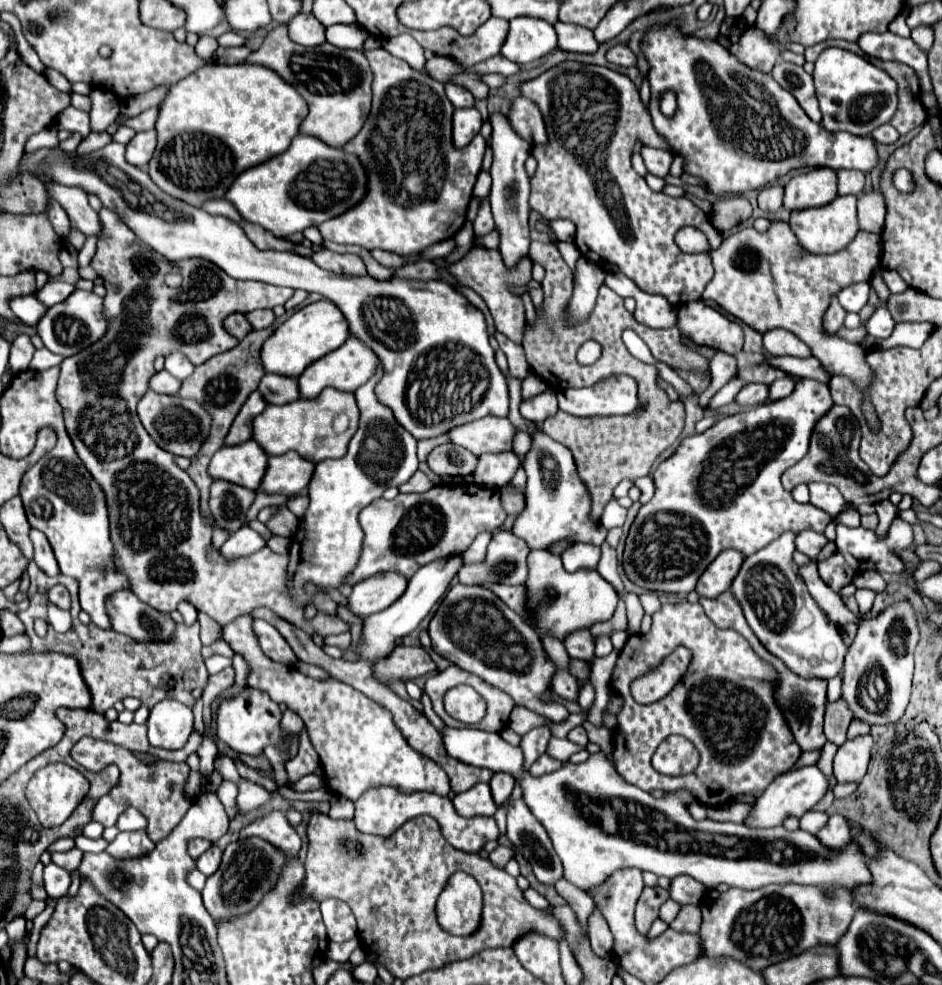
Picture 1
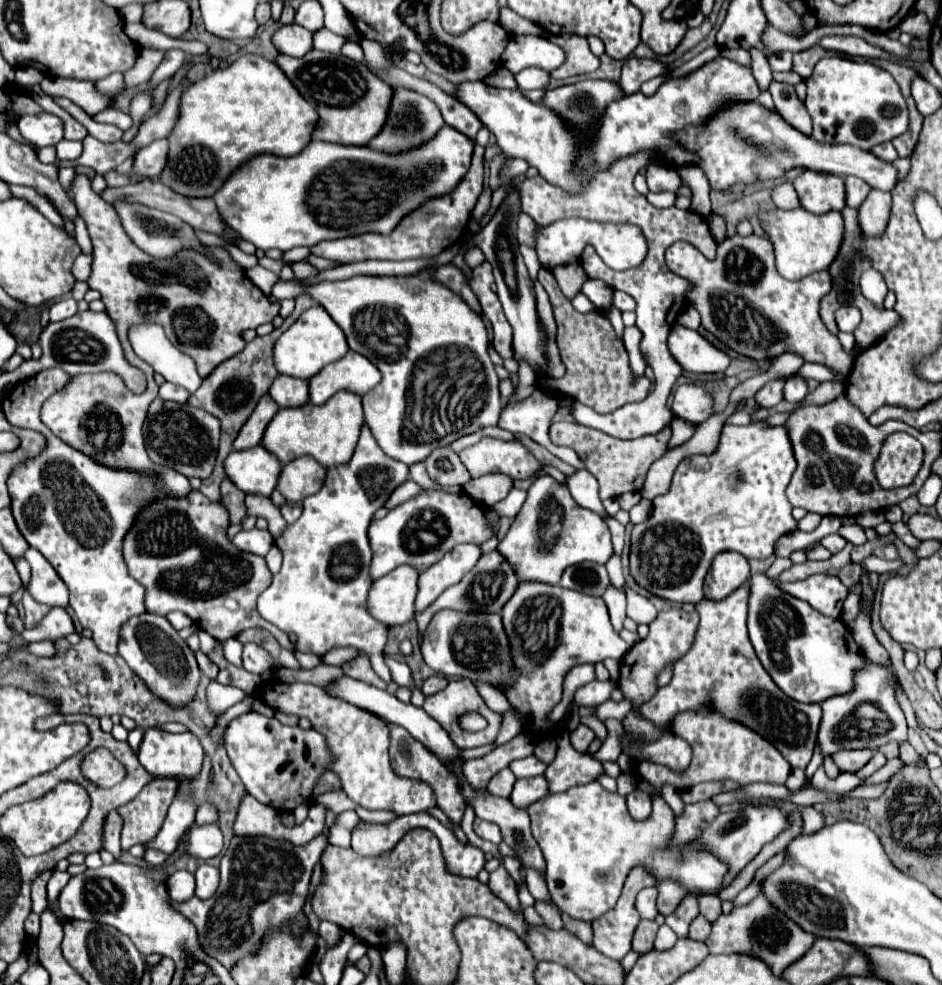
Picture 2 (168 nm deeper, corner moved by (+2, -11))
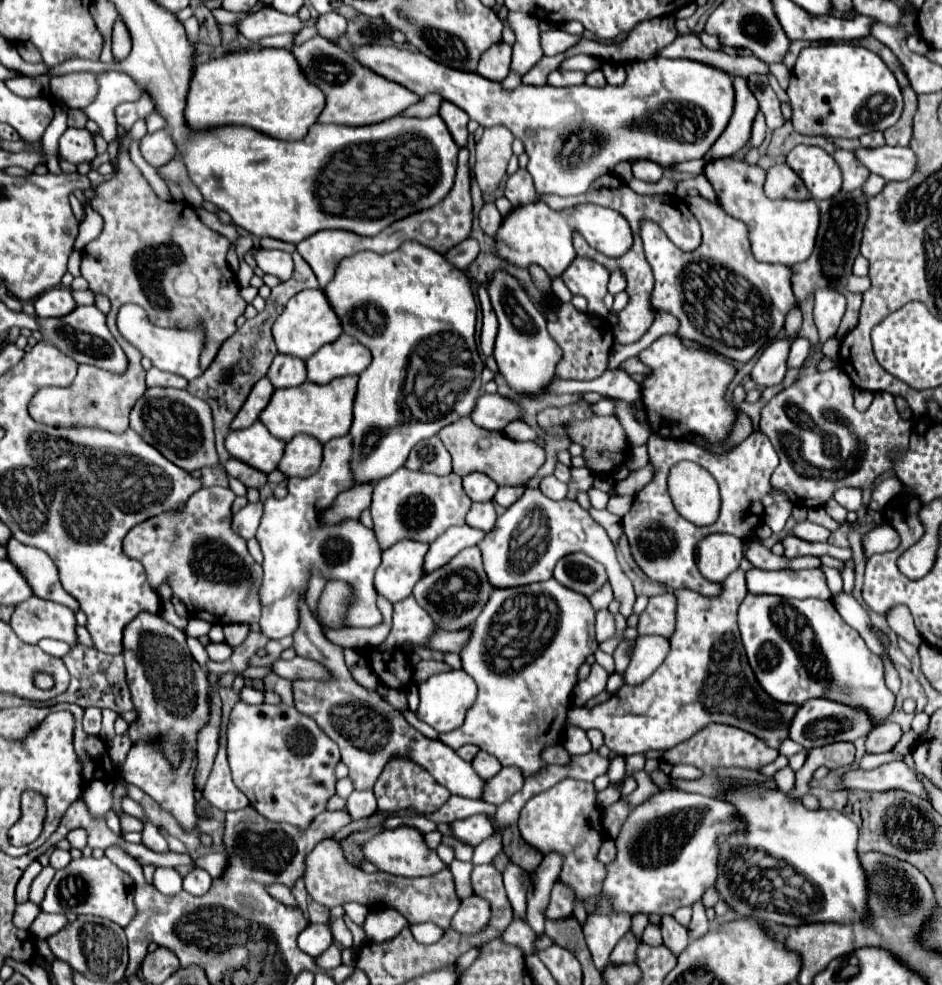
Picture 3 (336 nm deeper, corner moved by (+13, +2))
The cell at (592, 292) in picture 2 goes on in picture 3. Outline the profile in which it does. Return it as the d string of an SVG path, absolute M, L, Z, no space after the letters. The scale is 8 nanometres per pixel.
M576 257L570 267L562 273L564 283L574 295L582 295L588 299L588 311L598 317L608 317L608 309L604 307L602 299L608 293L606 285L610 279L610 273L600 267L600 263L584 257Z

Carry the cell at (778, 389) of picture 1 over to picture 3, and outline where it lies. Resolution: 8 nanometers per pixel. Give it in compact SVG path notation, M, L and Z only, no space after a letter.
M798 337L798 339L792 343L792 347L790 347L788 369L800 369L802 363L806 361L806 357L808 357L808 351L810 351L810 343L808 343L808 339Z

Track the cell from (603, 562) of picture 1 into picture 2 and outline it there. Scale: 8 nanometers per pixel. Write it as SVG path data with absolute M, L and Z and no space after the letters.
M609 586L607 594L603 594L603 600L609 608L611 626L615 628L615 632L621 632L623 630L623 620L625 620L625 592L615 590L613 586Z

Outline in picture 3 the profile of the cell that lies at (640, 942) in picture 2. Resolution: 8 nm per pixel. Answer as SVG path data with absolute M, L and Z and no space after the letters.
M628 931L614 947L610 961L612 963L634 963L634 951L636 951L638 943L640 943L640 939L632 931Z

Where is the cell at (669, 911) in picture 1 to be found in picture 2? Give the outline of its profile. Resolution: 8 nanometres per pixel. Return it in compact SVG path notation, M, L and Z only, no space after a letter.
M661 926L659 932L657 932L657 940L655 940L655 950L669 950L673 944L677 942L675 934L671 934L671 928L669 926Z

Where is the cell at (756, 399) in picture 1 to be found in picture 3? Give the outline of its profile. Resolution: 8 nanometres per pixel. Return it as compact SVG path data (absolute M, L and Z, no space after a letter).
M786 339L772 341L762 355L758 357L750 377L760 387L774 387L780 385L786 375L786 359L788 359L790 345Z

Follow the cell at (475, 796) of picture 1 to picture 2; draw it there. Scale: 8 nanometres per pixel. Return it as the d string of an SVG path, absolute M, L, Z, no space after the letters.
M475 818L475 834L483 840L489 840L493 844L499 844L501 842L501 832L499 832L499 826L495 826L493 822L487 822L487 820L481 820L481 818Z

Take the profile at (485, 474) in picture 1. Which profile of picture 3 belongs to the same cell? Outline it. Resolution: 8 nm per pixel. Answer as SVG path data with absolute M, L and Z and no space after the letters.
M472 473L468 477L462 477L462 485L466 489L466 495L472 499L472 501L492 501L498 485L490 479L490 477L484 477L484 473Z

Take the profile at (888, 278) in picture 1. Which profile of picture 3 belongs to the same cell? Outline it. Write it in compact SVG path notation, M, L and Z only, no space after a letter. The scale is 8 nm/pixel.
M852 275L852 277L848 279L848 291L864 293L866 289L870 289L870 279L868 279L868 277L856 277L856 275Z

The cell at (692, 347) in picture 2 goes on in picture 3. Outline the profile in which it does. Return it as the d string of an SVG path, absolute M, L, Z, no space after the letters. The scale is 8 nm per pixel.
M676 335L658 337L638 357L652 369L652 373L642 383L642 401L646 405L652 431L670 439L682 439L684 433L700 433L712 443L712 447L708 447L710 451L726 451L718 447L718 443L730 435L736 409L726 401L724 393L736 369L728 365L718 353L682 345Z

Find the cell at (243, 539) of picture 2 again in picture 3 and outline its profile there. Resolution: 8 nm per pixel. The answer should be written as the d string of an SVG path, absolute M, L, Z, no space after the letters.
M248 503L244 509L240 509L232 519L232 529L244 539L252 539L256 535L256 529L262 519L262 503Z

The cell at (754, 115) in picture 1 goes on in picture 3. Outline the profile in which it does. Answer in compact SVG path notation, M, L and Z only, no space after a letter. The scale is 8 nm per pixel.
M882 145L876 149L854 149L856 159L870 173L884 177L886 181L904 181L912 175L916 167L916 155L910 147L890 147Z

